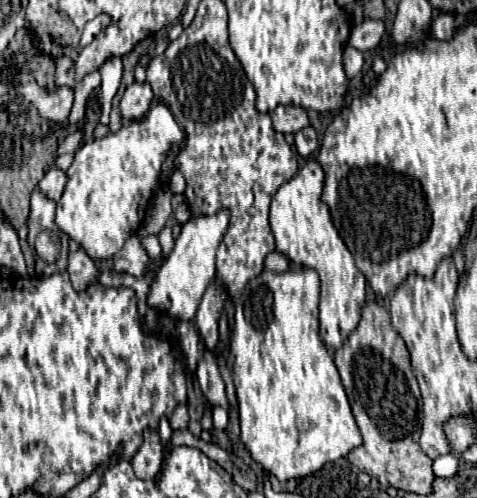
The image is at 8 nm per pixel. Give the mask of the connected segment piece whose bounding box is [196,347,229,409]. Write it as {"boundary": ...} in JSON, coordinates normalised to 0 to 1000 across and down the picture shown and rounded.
{"boundary":[[[430,697],[426,715],[413,733],[411,751],[419,777],[442,813],[480,821],[472,769],[453,731],[453,721]]]}

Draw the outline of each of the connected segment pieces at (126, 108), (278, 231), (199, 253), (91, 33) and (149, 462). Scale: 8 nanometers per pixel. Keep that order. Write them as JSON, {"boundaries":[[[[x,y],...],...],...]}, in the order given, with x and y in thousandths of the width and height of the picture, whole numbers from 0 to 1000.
{"boundaries":[[[[277,167],[264,175],[256,199],[252,199],[252,231],[264,243],[298,239],[319,207],[319,179],[310,167]]],[[[646,323],[616,359],[600,363],[566,412],[566,456],[579,480],[579,504],[600,512],[616,532],[650,536],[671,552],[671,681],[692,705],[730,681],[751,653],[767,592],[767,560],[751,544],[734,504],[692,444],[688,416],[671,404],[679,343],[662,323]]],[[[461,424],[444,436],[403,436],[394,448],[386,448],[361,508],[327,540],[323,560],[314,568],[310,612],[319,620],[352,629],[356,637],[377,645],[407,641],[432,576],[453,556],[449,520],[453,520],[453,500],[474,468],[474,456],[478,456],[478,424]]],[[[205,30],[205,34],[197,34],[193,42],[184,42],[180,46],[180,54],[176,54],[176,70],[172,70],[172,90],[184,90],[218,54],[226,54],[231,50],[231,34],[226,30]]],[[[302,861],[302,873],[298,873],[298,894],[294,902],[285,906],[285,914],[277,918],[277,938],[281,938],[281,950],[289,962],[323,962],[327,950],[335,946],[335,934],[340,934],[340,890],[335,890],[335,873],[331,865],[314,865],[314,861]]]]}

